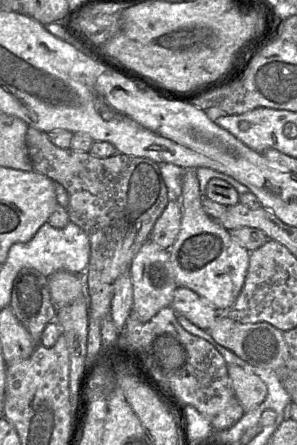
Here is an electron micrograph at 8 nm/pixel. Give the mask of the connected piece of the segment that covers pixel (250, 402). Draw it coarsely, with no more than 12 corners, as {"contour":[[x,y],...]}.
{"contour":[[238,365],[228,375],[244,411],[266,398],[263,380]]}

